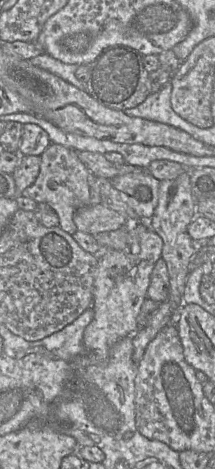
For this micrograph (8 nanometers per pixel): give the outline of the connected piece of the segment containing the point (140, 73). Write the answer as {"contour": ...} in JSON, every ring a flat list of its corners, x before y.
{"contour":[[126,46,106,49,86,65,90,73,87,93,103,106,114,110,125,111,140,105,151,94,150,73,144,67,143,57]]}

